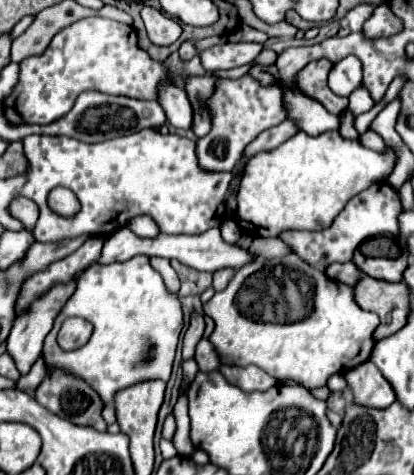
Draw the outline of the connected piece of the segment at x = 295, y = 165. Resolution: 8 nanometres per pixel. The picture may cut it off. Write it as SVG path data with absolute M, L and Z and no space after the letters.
M297 132L273 152L255 154L247 164L237 196L237 218L243 220L241 230L247 230L251 236L279 236L285 230L323 230L333 222L353 194L367 190L373 182L387 180L395 164L397 154L393 148L387 148L387 152L373 152L363 148L359 140L341 138L339 132L323 132L319 136Z

